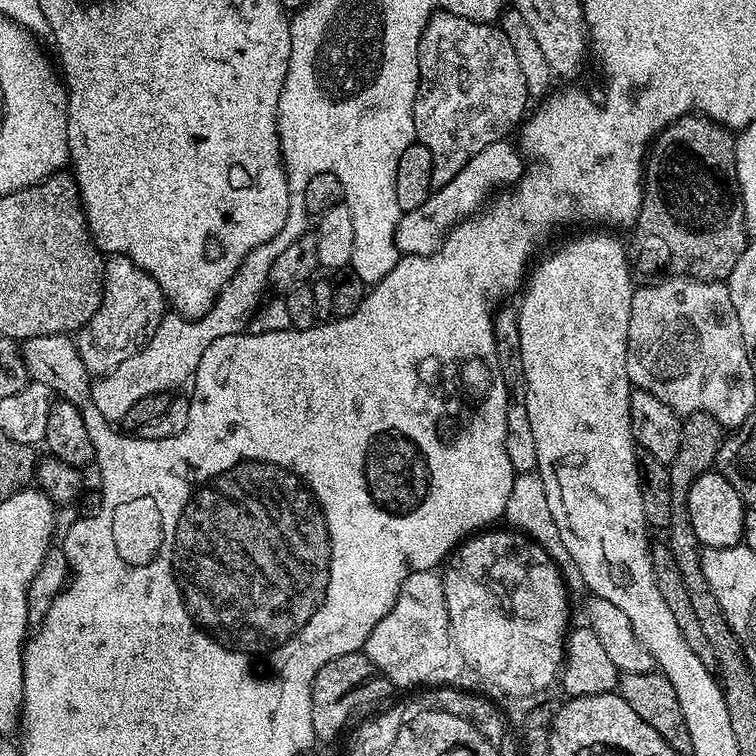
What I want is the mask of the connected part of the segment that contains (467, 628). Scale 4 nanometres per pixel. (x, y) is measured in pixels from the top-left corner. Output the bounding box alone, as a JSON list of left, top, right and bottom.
[442,530,570,692]

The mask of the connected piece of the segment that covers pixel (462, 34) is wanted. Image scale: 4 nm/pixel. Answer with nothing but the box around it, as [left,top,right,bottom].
[412,16,530,189]

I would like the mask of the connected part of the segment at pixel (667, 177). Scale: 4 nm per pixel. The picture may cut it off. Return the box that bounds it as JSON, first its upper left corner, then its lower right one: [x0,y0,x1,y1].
[630,114,750,281]

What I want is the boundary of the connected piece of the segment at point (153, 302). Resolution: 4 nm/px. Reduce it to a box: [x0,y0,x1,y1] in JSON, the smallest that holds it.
[75,255,166,374]

